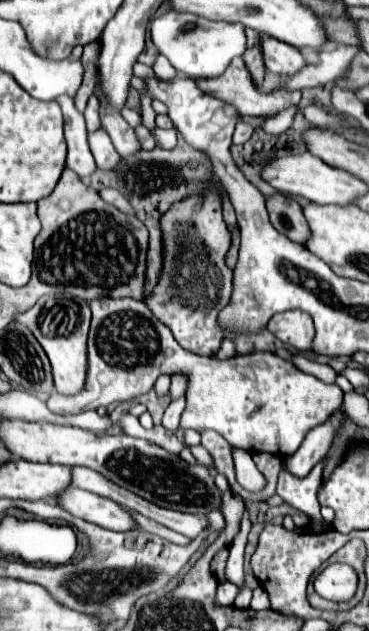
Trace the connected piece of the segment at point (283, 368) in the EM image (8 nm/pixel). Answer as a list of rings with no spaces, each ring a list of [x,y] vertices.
[[[102,298],[90,304],[92,308],[92,326],[88,336],[88,374],[86,386],[74,394],[64,398],[50,398],[48,408],[56,414],[78,414],[84,410],[96,410],[100,406],[108,406],[112,402],[126,402],[136,398],[142,392],[152,388],[152,382],[160,374],[188,374],[188,404],[182,412],[182,428],[192,428],[196,432],[214,430],[224,436],[234,448],[242,448],[248,452],[270,452],[280,458],[294,454],[294,450],[304,442],[306,434],[324,424],[340,406],[342,392],[336,384],[326,384],[312,374],[304,374],[292,366],[290,360],[282,360],[272,352],[258,352],[250,356],[234,356],[230,360],[212,360],[206,356],[192,354],[184,350],[172,332],[152,314],[144,302],[132,298]]]

